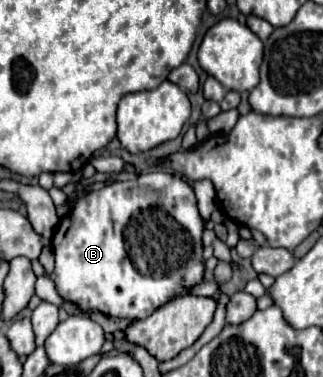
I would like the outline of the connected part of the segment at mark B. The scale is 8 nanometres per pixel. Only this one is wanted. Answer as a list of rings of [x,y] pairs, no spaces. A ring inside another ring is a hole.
[[[150,172],[150,174],[142,174],[140,178],[130,180],[130,182],[114,182],[114,184],[108,184],[108,186],[96,190],[96,192],[90,192],[90,194],[78,198],[78,202],[74,204],[70,216],[62,218],[62,222],[58,224],[58,230],[56,230],[56,234],[52,238],[52,250],[56,254],[56,268],[54,268],[50,278],[56,282],[58,292],[66,300],[76,302],[80,308],[92,308],[92,310],[98,310],[98,312],[102,312],[106,316],[112,316],[112,318],[142,320],[142,318],[148,318],[156,308],[168,304],[172,298],[190,294],[192,286],[202,284],[204,270],[206,270],[206,260],[202,256],[202,232],[204,232],[204,218],[198,212],[194,190],[192,190],[192,186],[186,180],[178,178],[176,174]]]

